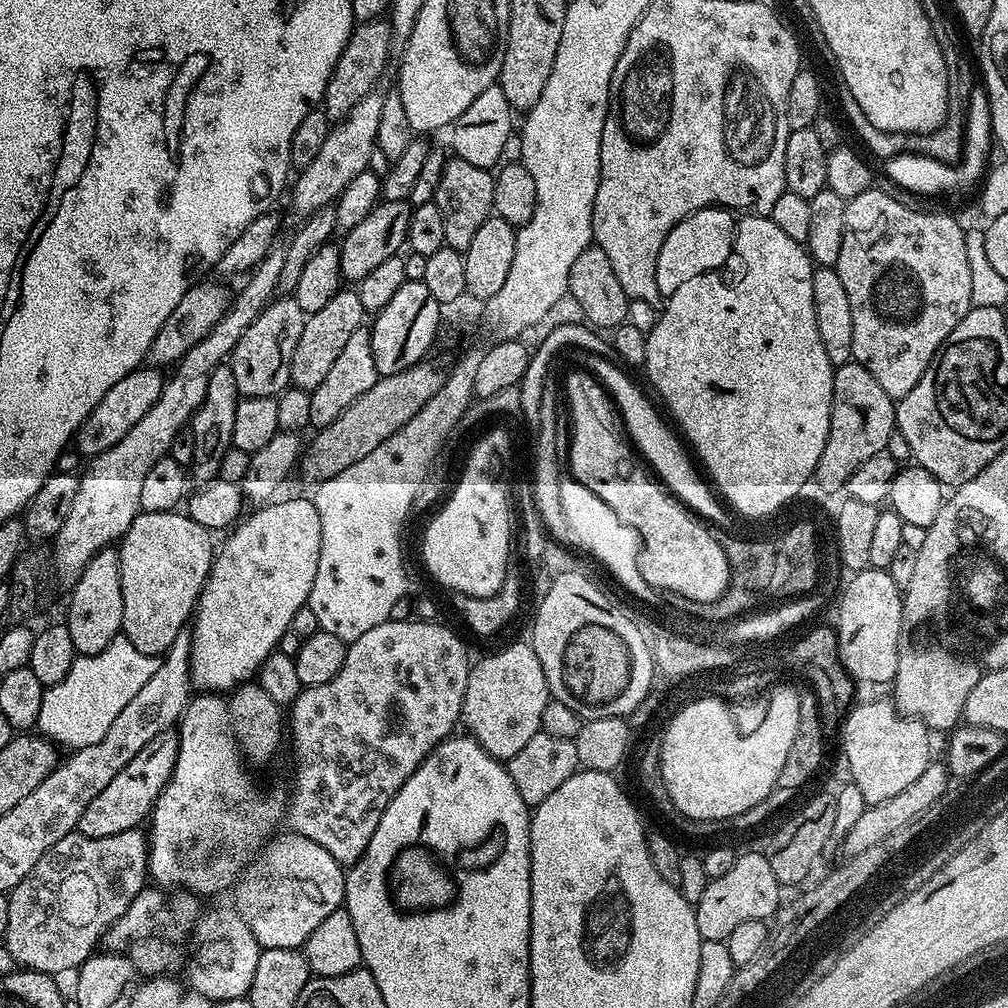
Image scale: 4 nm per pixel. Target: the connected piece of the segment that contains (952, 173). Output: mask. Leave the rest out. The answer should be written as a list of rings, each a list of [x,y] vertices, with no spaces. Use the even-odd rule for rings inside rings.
[[[973,83],[971,88],[965,132],[961,139],[960,159],[955,163],[942,163],[926,155],[900,153],[889,157],[883,164],[885,174],[902,189],[922,196],[954,196],[975,189],[983,179],[988,165],[986,162],[991,148],[994,148],[992,134],[992,111],[989,106],[988,92],[981,83]]]

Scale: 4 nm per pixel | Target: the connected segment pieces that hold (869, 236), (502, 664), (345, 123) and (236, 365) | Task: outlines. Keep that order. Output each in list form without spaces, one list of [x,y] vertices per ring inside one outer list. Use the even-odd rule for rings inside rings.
[[[871,186],[846,203],[842,254],[838,254],[838,262],[834,267],[838,278],[842,278],[842,287],[846,289],[846,294],[850,294],[850,315],[854,322],[852,360],[866,366],[866,370],[874,374],[878,386],[882,386],[882,390],[886,390],[886,394],[894,402],[900,401],[903,396],[910,394],[910,390],[914,390],[914,386],[918,386],[922,374],[926,374],[930,362],[936,357],[937,350],[946,342],[950,330],[954,330],[954,326],[958,326],[958,322],[962,322],[962,318],[966,318],[966,314],[974,307],[970,298],[970,262],[966,262],[965,231],[965,225],[960,225],[954,217],[947,216],[944,212],[923,212],[920,208],[911,208],[910,205],[895,200],[890,193],[883,192],[878,186]]]
[[[512,644],[493,656],[484,656],[471,665],[466,682],[463,727],[494,759],[507,762],[542,731],[542,710],[550,699],[546,674],[542,674],[542,662],[534,654],[532,644]]]
[[[374,90],[350,110],[342,120],[335,121],[328,129],[328,137],[322,144],[322,148],[315,155],[314,160],[299,169],[300,177],[291,185],[292,188],[292,208],[300,215],[300,218],[307,218],[311,212],[316,212],[319,208],[327,208],[337,201],[350,186],[350,181],[356,175],[368,171],[370,154],[376,146],[378,138],[378,122],[382,115],[382,98],[384,92]]]
[[[295,298],[278,299],[265,305],[258,318],[254,318],[250,326],[246,326],[246,334],[238,338],[232,351],[230,365],[241,397],[275,398],[292,383],[290,362],[294,358],[294,350],[298,347],[298,337],[302,334],[306,314]]]

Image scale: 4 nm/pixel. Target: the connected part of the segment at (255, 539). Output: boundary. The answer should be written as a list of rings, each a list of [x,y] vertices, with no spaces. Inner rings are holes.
[[[280,498],[271,504],[257,507],[253,512],[256,512],[253,516],[245,515],[231,529],[228,534],[230,535],[228,541],[221,548],[219,545],[212,562],[212,569],[208,575],[208,581],[200,592],[200,601],[196,603],[194,619],[190,624],[192,633],[192,653],[190,654],[192,682],[204,694],[227,694],[233,688],[237,688],[239,684],[249,683],[259,673],[262,662],[266,662],[266,658],[270,653],[277,651],[282,634],[291,629],[294,622],[294,614],[298,614],[298,610],[307,605],[308,595],[314,586],[314,574],[318,574],[318,554],[322,546],[322,522],[318,518],[318,510],[311,499],[283,500],[283,498]]]

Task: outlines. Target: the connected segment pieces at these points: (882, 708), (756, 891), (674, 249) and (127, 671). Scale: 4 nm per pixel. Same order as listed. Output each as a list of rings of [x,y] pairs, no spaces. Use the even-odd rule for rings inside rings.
[[[891,699],[857,703],[844,717],[844,760],[848,763],[851,783],[862,790],[865,805],[886,802],[910,782],[915,782],[930,762],[932,748],[928,745],[930,729],[921,720],[905,716]]]
[[[741,851],[734,866],[730,866],[730,870],[722,874],[722,878],[708,881],[702,898],[694,905],[701,940],[727,941],[728,935],[741,922],[771,921],[782,904],[780,892],[782,885],[778,878],[774,878],[774,870],[770,870],[768,856],[760,852]]]
[[[713,206],[692,212],[676,224],[659,250],[658,265],[655,267],[655,278],[661,297],[671,296],[688,279],[723,267],[732,252],[735,221],[735,215],[729,209]]]
[[[123,634],[116,636],[114,642],[110,642],[110,646],[106,646],[106,650],[98,654],[77,655],[75,662],[70,666],[70,674],[66,674],[62,682],[47,685],[44,689],[42,710],[38,710],[36,723],[39,735],[57,745],[65,744],[68,750],[94,746],[94,742],[102,742],[102,738],[106,738],[110,726],[114,723],[114,718],[118,718],[118,714],[122,714],[123,708],[130,703],[130,698],[134,698],[134,694],[138,694],[138,690],[142,690],[142,686],[150,682],[154,670],[160,668],[160,662],[161,657],[142,654],[142,650],[138,650],[138,646],[134,646],[134,642],[130,642]]]

